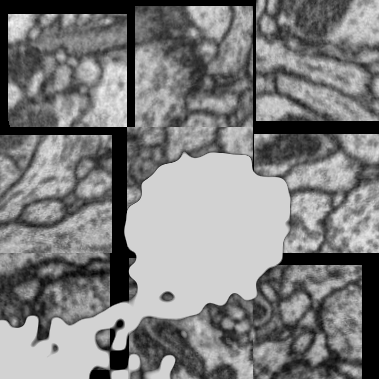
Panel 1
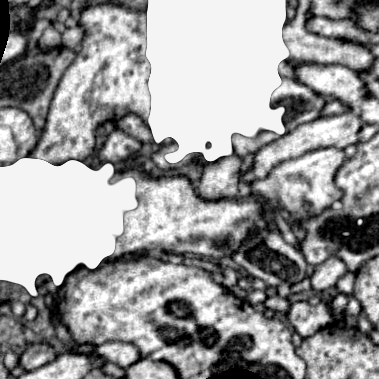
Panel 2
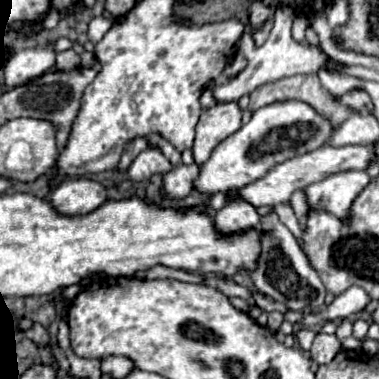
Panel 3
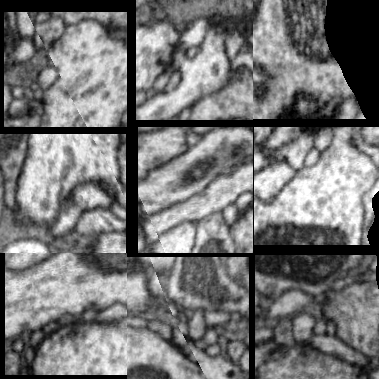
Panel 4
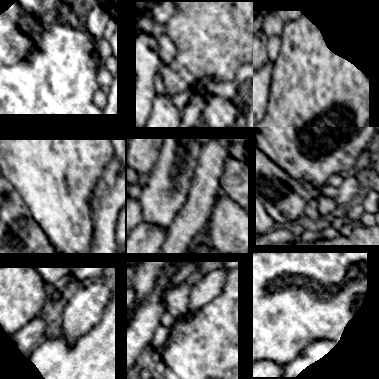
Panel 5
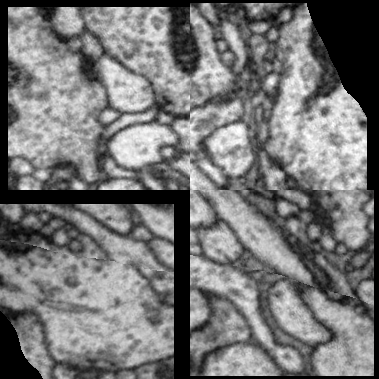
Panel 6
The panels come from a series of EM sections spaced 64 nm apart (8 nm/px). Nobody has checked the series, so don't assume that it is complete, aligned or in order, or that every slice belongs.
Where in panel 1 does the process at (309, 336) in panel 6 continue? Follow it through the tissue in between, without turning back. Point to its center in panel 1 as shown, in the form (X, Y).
(49, 211)

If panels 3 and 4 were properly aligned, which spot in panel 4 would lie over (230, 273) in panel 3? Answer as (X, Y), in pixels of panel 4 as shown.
(164, 315)

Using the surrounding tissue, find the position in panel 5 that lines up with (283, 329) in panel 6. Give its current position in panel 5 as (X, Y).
(65, 314)

